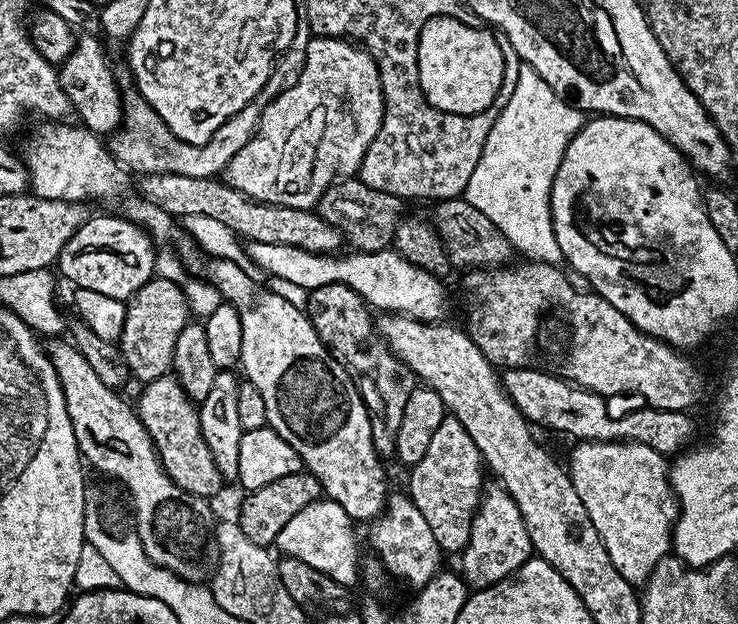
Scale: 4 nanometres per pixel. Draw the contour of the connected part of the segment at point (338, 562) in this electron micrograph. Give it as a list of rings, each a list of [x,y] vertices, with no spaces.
[[[321,498],[308,503],[290,518],[279,532],[275,547],[277,551],[281,551],[281,555],[296,557],[335,581],[352,586],[352,583],[357,583],[360,578],[358,544],[354,528],[354,521],[342,506],[333,500]]]

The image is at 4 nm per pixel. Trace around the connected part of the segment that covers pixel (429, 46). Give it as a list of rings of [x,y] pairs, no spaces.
[[[457,15],[431,16],[423,24],[419,34],[418,80],[428,104],[444,113],[462,114],[466,118],[479,116],[489,108],[502,86],[505,77],[505,56],[499,46],[497,35],[487,27],[468,24]]]

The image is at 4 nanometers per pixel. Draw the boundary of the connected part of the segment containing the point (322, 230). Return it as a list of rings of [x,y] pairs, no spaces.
[[[154,172],[143,177],[140,184],[143,199],[162,206],[173,218],[185,218],[201,215],[222,222],[236,236],[254,244],[281,244],[282,246],[298,246],[307,252],[332,254],[342,244],[339,229],[322,219],[316,210],[307,208],[291,208],[267,204],[261,200],[251,200],[246,194],[232,188],[220,178],[190,178],[186,174],[173,172]]]

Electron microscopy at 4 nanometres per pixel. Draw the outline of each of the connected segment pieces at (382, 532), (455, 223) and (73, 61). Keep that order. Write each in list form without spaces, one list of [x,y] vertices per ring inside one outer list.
[[[393,491],[385,499],[384,511],[371,521],[372,528],[372,548],[375,559],[384,565],[385,573],[389,577],[397,576],[400,580],[405,580],[413,590],[425,588],[437,572],[441,571],[440,556],[442,549],[438,542],[434,542],[434,534],[430,534],[430,525],[426,523],[426,518],[422,518],[422,510],[414,506],[411,496],[403,491]]]
[[[464,197],[439,201],[433,208],[430,219],[436,232],[442,238],[443,248],[453,269],[474,270],[507,265],[514,256],[514,249],[509,239],[486,217],[482,211],[475,209]]]
[[[81,35],[76,41],[76,48],[59,65],[58,71],[62,90],[66,90],[75,115],[80,115],[79,123],[97,134],[111,134],[121,127],[122,103],[120,92],[116,89],[116,76],[104,57],[100,42],[95,36]]]

